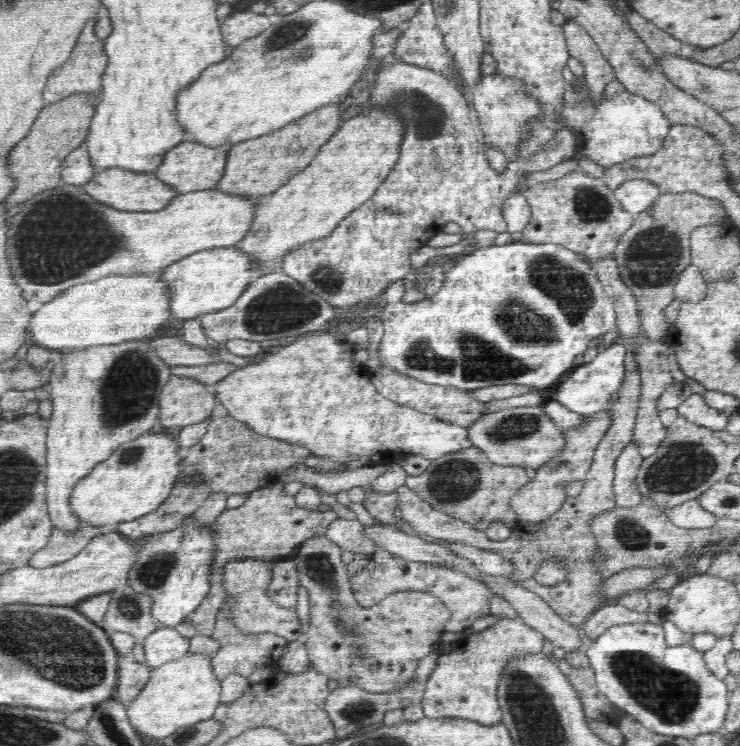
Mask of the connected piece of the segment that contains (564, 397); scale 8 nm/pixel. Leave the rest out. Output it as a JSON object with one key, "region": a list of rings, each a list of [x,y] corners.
{"region":[[[614,342],[610,348],[597,354],[596,358],[588,364],[576,366],[568,379],[553,390],[552,398],[562,406],[578,414],[591,415],[599,410],[609,410],[609,400],[616,394],[624,380],[626,347],[622,342]]]}

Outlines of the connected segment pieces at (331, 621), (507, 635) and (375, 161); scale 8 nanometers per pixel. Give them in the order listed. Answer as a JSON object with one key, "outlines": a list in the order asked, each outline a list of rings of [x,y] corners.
{"outlines":[[[[320,536],[312,538],[312,540],[302,545],[291,556],[292,560],[296,563],[297,572],[299,575],[299,582],[301,586],[306,588],[309,596],[309,630],[304,636],[305,648],[307,650],[307,656],[314,669],[325,674],[330,680],[336,680],[339,686],[357,686],[367,690],[368,692],[376,693],[391,693],[398,690],[400,687],[411,683],[411,680],[416,677],[416,667],[419,665],[421,658],[427,657],[434,650],[438,650],[437,644],[439,643],[440,635],[446,631],[445,624],[451,619],[450,609],[437,597],[427,592],[422,591],[400,591],[391,595],[388,595],[381,603],[368,608],[364,608],[357,604],[355,596],[353,595],[352,585],[350,585],[350,578],[347,574],[347,564],[342,562],[341,552],[343,550],[329,538]]],[[[500,619],[481,633],[466,636],[442,652],[428,677],[420,706],[427,718],[462,718],[484,725],[503,723],[496,696],[500,674],[518,656],[542,652],[544,635],[519,620]]],[[[369,108],[363,114],[358,114],[351,119],[348,119],[340,128],[320,147],[320,150],[316,153],[313,161],[298,174],[295,174],[292,178],[289,178],[288,182],[281,186],[276,192],[273,192],[267,198],[265,198],[260,205],[255,208],[255,215],[253,223],[251,224],[250,232],[242,238],[242,242],[236,243],[233,247],[236,250],[243,250],[247,254],[251,254],[255,258],[255,263],[251,268],[251,272],[254,272],[255,277],[264,276],[267,273],[275,272],[280,270],[280,264],[282,258],[290,252],[290,250],[296,250],[298,246],[302,246],[304,243],[313,242],[314,240],[321,240],[327,238],[333,234],[332,230],[336,230],[338,222],[344,220],[351,213],[352,210],[356,210],[357,207],[362,206],[364,202],[370,200],[378,187],[385,181],[385,178],[389,175],[389,172],[394,168],[394,165],[399,164],[399,152],[400,145],[402,142],[403,134],[405,133],[405,126],[403,125],[402,119],[393,112],[393,110],[378,110]]]]}

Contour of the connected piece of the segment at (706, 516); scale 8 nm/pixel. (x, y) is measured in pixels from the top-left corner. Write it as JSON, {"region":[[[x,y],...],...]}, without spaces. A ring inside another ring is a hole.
{"region":[[[696,499],[684,502],[672,509],[662,509],[662,512],[665,512],[677,527],[686,529],[710,528],[719,520],[714,514],[700,507]]]}

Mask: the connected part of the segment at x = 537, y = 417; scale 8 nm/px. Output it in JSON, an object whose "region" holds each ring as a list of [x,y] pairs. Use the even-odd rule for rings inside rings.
{"region":[[[541,405],[505,408],[486,413],[469,426],[468,439],[471,440],[473,447],[484,452],[494,464],[535,470],[548,464],[550,458],[560,454],[560,450],[566,446],[563,429],[554,424]]]}

